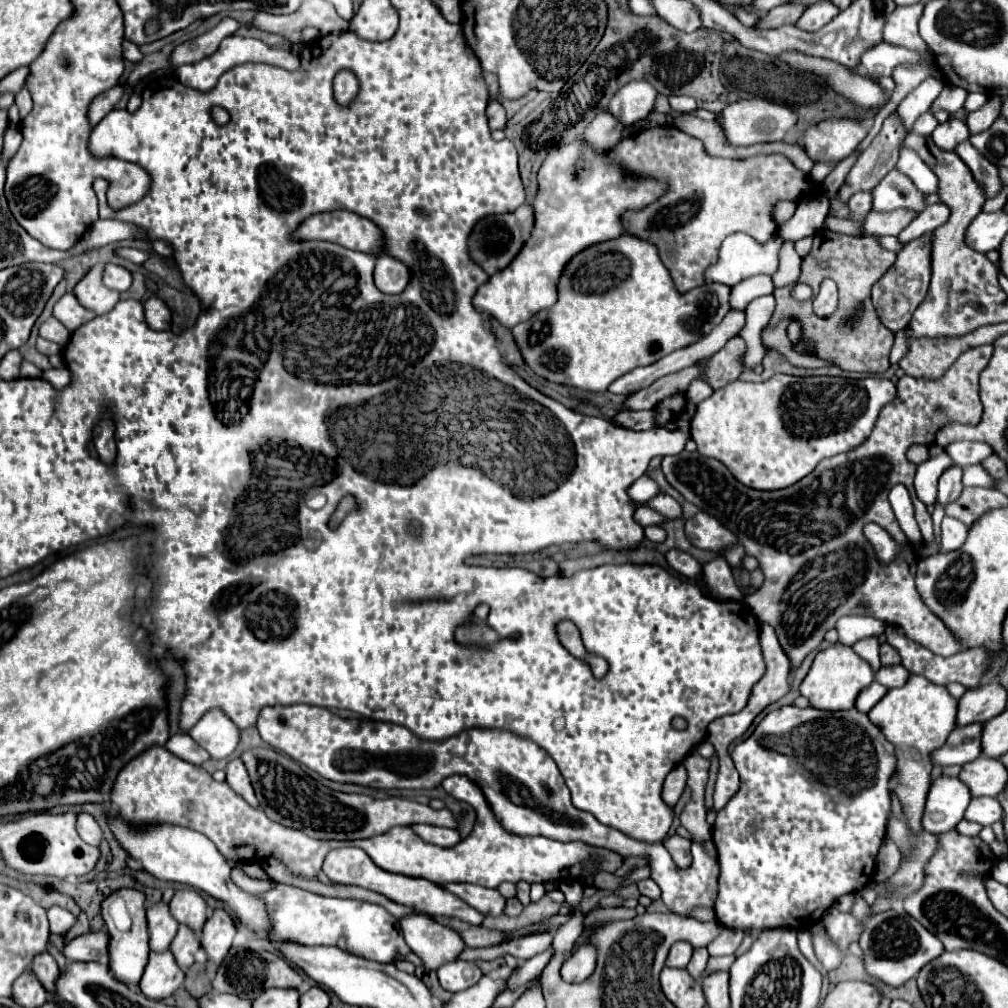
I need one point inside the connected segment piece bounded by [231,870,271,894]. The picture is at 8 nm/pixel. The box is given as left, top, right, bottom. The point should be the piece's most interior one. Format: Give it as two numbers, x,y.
241,879

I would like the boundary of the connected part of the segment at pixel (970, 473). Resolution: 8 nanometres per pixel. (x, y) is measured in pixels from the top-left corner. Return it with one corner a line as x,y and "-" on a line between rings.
965,466
963,468
963,486
981,486
981,488
995,488
995,480
989,476
989,472
981,466

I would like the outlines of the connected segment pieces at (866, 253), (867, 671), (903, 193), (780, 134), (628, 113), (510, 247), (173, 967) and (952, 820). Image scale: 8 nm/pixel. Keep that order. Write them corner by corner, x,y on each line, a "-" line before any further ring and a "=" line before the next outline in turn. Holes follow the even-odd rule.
819,230
813,238
813,248
803,258
801,266
801,282
809,284
813,296
819,292
819,284
823,278
835,280
839,288
839,310
829,318
819,318
813,314
811,300
797,302
791,298
791,286
777,288
775,300
777,308
771,318
771,326
775,326
781,318
793,318
805,322
805,334
809,334
809,342
797,344
797,350
813,350
821,354
821,358
831,358
835,366
851,372
867,372
881,374
889,368
889,352
893,346
893,332
883,332
883,324
871,304
871,288
873,284
893,266
897,254
885,250
877,238
873,236
849,236
835,234
829,230
-
819,262
827,262
829,270
821,270
=
833,644
831,648
823,650
815,656
809,674
805,676
805,680
799,686
799,692
801,692
801,696
805,696
809,700
811,708
837,712
837,710
855,708
855,700
857,700
859,692
865,686
869,686
869,682
873,682
871,666
865,660
857,658
857,654
853,654
853,650
849,646
=
891,170
873,190
873,208
875,210
911,208
921,212
925,204
923,204
923,194
913,186
913,182
909,182
905,174
=
763,98
739,100
739,102
729,104
725,108
725,112
719,114
719,124
725,130
725,136
727,136
729,144
733,144
733,146
751,146
751,144
759,144
759,142
783,140
785,134
789,132
789,128
793,128
797,124
797,112
783,106
783,104
763,100
=
635,80
617,90
617,94
609,102
609,110
613,116
621,118
625,126
633,126
639,120
645,120
655,106
657,90
649,86
645,80
=
519,206
515,212
509,214
495,214
495,216
485,216
481,218
471,234
469,234
469,256
477,266
481,266
489,276
503,270
509,266
509,262
517,256
517,252
523,248
525,240
529,238
533,228
533,208
531,206
=
169,950
151,952
143,978
139,982
139,988
151,1000
163,1000
171,996
183,984
183,980
185,980
185,974
177,966
175,956
=
939,776
933,780
927,794
927,806
923,814
923,828
931,834
949,832
963,818
965,808
971,802
969,788
951,776

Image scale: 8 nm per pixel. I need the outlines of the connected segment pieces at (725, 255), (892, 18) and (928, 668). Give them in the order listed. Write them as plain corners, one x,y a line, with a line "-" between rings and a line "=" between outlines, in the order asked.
731,234
721,246
719,260
705,270
705,278
735,286
753,274
773,274
781,242
779,236
769,238
767,244
759,244
751,236
=
911,4
911,6
897,6
885,22
883,28
883,40
889,44
897,44
897,46
905,46
909,50
917,50
917,52
929,52
929,48
925,46
925,42
921,42
919,30
917,30
917,22
921,18
923,12
923,4
=
887,626
885,630
885,640
887,644
891,644
899,656
901,656
901,664
911,672
911,674
921,674
927,680
935,682
935,684
949,684
949,682
959,682
965,688
977,688
981,684
981,676
987,668
987,652
983,648
977,650
961,650
949,658
937,656
937,654
929,654
929,650
925,650
923,646
917,646
915,642
909,642
903,634
903,630
897,630
895,626

